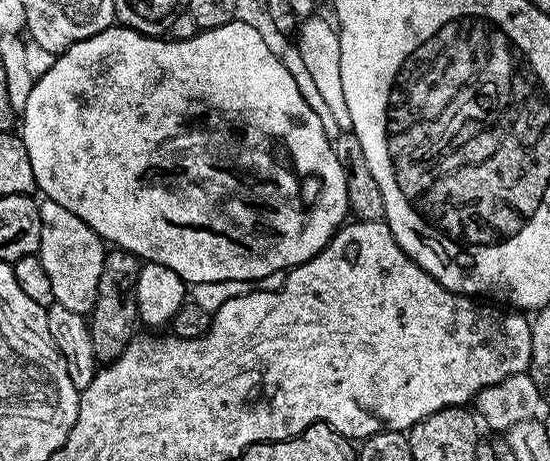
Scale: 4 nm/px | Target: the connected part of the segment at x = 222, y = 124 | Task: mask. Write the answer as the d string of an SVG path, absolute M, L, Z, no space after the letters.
M234 20L231 24L225 24L222 28L208 28L199 31L197 36L193 36L187 40L143 36L141 32L121 26L105 28L100 34L96 34L92 38L84 38L80 42L73 44L71 48L67 48L65 52L57 57L55 64L43 77L35 79L32 86L32 94L28 94L26 108L20 114L20 128L21 124L22 132L20 131L20 139L23 146L28 150L28 162L32 162L34 183L37 191L39 193L43 192L41 195L45 199L52 202L60 202L60 206L64 206L64 210L72 210L72 214L76 214L76 218L80 218L86 223L107 245L113 246L115 249L123 252L131 252L133 256L137 256L143 262L168 266L168 270L176 270L176 274L180 274L180 278L185 280L187 285L190 286L204 282L228 282L229 280L264 278L265 275L272 274L273 271L287 271L297 268L298 265L308 262L316 254L323 252L327 244L329 244L330 239L334 237L335 232L343 227L344 221L350 212L348 186L346 185L344 170L341 169L340 162L337 161L332 141L324 134L320 118L316 116L312 107L308 106L307 102L305 102L303 95L300 94L299 87L296 86L295 79L292 78L292 74L288 72L284 63L280 62L264 46L264 41L260 38L259 31L245 25L244 22Z

